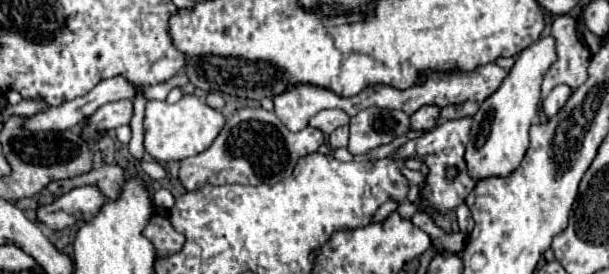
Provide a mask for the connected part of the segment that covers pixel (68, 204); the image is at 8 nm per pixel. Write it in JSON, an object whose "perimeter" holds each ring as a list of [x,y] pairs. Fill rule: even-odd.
{"perimeter":[[[97,185],[75,187],[69,193],[61,195],[55,203],[39,207],[37,217],[43,225],[53,231],[75,225],[77,221],[93,219],[99,209],[105,205],[105,197]]]}

